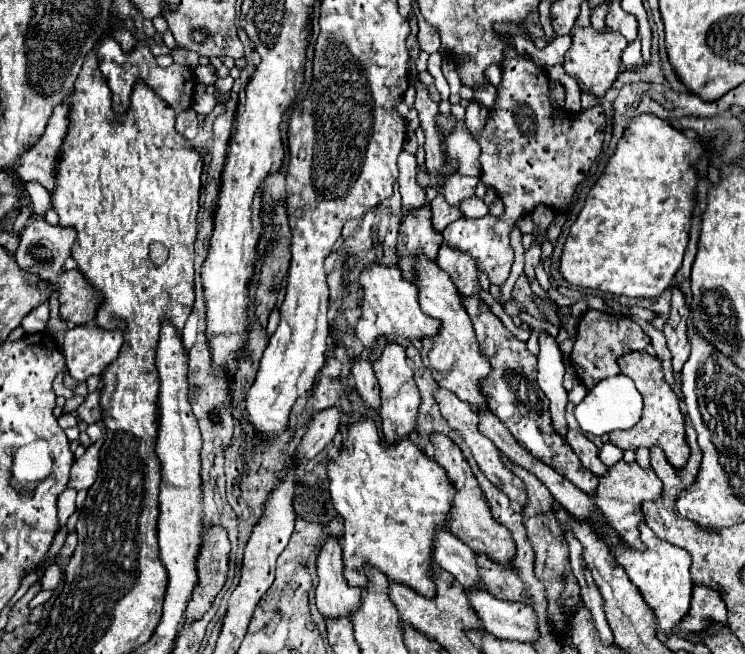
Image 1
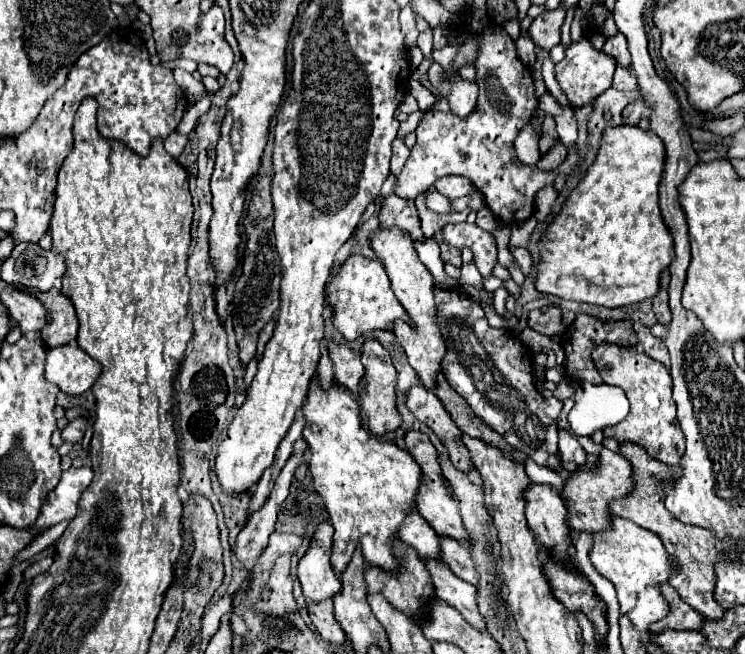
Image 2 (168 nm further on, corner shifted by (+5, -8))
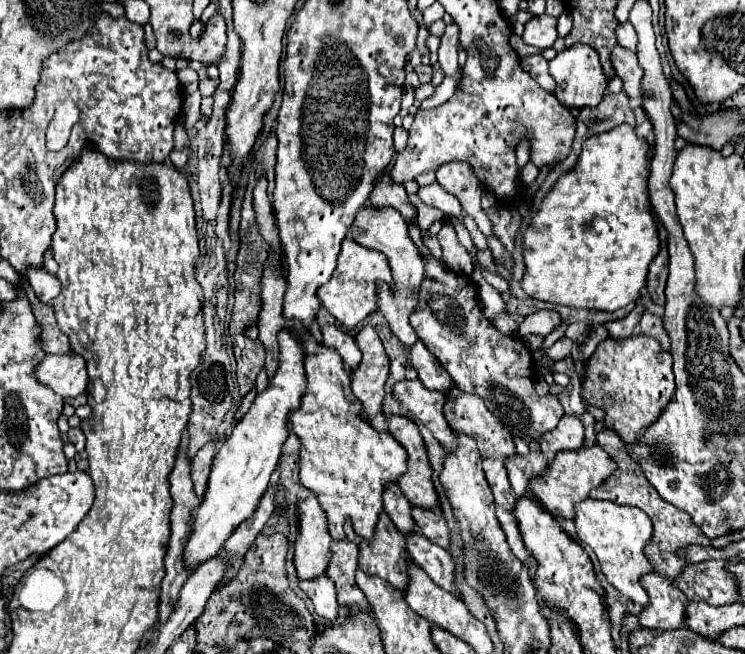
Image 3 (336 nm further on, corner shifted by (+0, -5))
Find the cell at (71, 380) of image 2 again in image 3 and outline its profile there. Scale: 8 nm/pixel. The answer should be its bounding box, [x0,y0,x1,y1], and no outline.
[35,355,89,399]

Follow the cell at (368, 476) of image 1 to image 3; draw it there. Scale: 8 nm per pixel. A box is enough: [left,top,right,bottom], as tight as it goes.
[253,177,405,541]

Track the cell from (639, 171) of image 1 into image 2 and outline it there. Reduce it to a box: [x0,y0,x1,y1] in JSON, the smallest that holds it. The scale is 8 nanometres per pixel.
[536,126,674,308]

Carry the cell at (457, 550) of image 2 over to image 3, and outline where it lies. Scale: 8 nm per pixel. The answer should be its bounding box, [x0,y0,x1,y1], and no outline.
[411,507,449,547]

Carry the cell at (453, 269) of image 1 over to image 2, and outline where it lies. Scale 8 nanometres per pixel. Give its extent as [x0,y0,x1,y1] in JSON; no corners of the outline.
[434,232,462,266]

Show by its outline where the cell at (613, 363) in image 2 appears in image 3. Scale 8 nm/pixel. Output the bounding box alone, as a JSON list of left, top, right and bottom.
[581,335,675,445]

